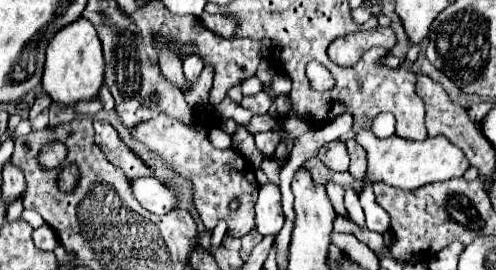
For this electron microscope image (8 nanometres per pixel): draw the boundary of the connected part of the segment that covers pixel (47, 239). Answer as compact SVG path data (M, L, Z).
M41 225L39 229L33 231L33 243L37 249L43 249L43 251L53 251L59 245L57 235L49 225Z

